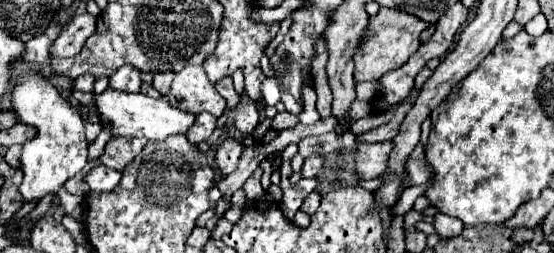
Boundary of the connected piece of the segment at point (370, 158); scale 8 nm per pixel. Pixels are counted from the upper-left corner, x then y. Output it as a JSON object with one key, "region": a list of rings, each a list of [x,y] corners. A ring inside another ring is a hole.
{"region":[[[391,142],[355,144],[355,172],[361,180],[373,180],[387,168],[387,158],[391,154]]]}

